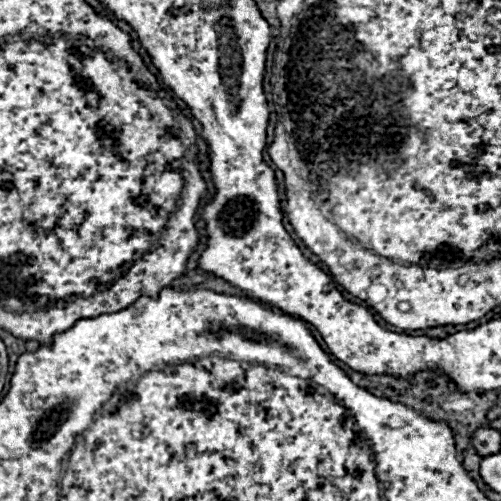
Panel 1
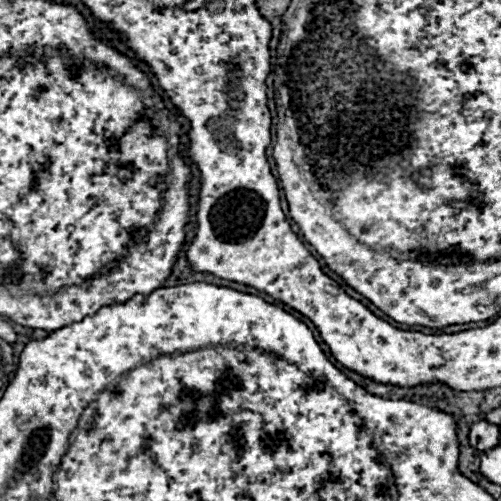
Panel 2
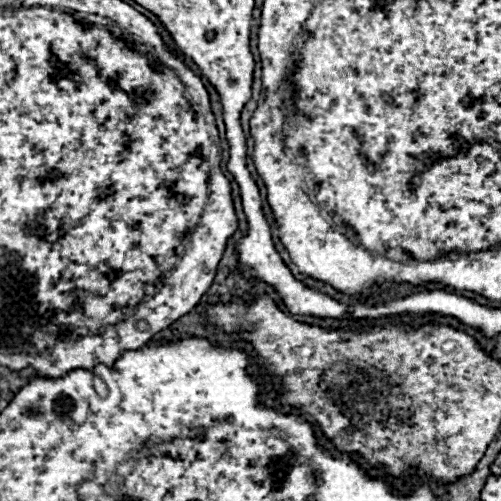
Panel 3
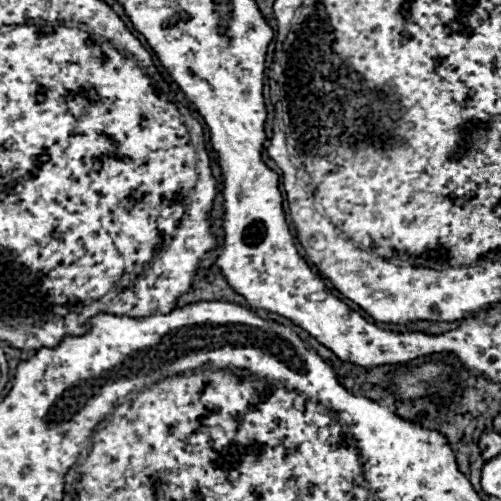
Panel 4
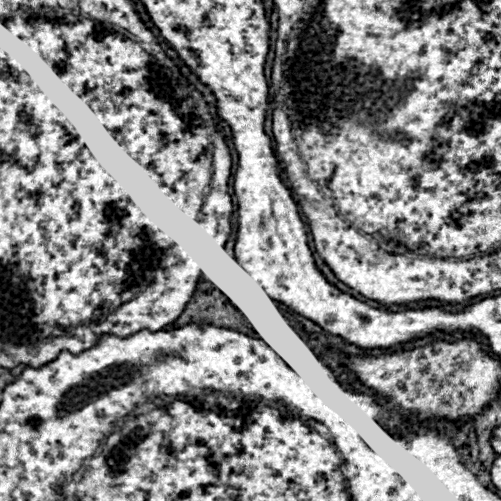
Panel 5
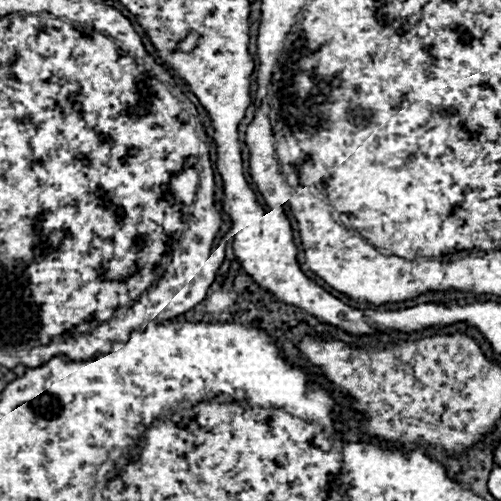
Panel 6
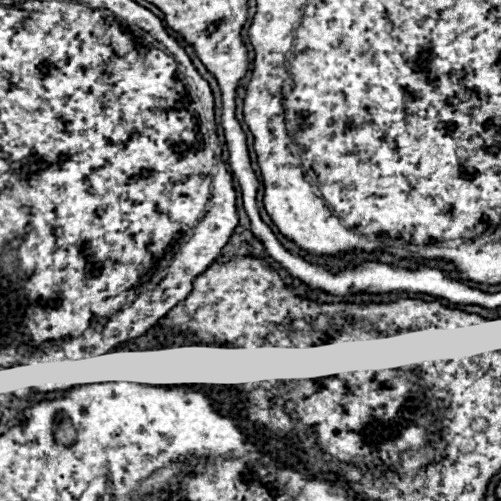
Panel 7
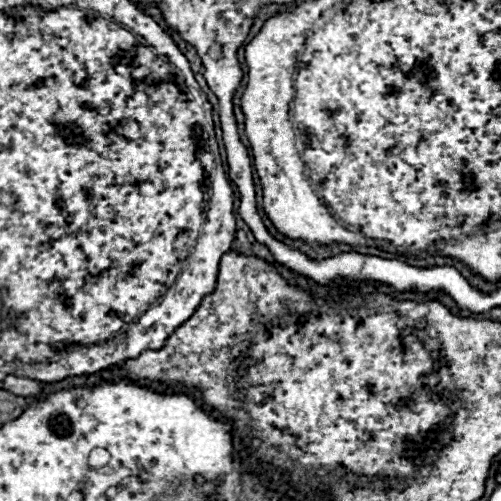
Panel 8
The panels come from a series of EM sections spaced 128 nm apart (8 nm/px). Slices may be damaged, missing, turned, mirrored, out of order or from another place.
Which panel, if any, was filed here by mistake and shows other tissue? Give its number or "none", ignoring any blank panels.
none

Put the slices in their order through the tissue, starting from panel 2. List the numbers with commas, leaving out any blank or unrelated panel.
2, 1, 4, 5, 6, 3, 7, 8

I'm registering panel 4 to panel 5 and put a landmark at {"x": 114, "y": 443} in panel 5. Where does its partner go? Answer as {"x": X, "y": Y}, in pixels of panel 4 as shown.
{"x": 123, "y": 435}

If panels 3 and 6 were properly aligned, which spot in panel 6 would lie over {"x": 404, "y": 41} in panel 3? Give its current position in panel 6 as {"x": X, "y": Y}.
{"x": 396, "y": 46}

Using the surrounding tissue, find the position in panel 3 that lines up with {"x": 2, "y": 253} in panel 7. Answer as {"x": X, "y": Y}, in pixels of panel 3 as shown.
{"x": 3, "y": 260}

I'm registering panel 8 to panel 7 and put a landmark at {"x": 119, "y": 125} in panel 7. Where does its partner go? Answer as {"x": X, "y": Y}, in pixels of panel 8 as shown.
{"x": 120, "y": 133}

